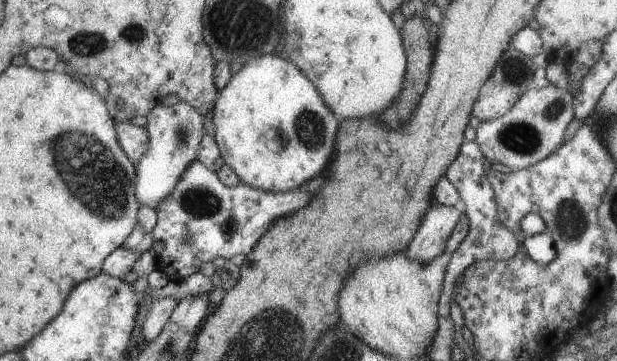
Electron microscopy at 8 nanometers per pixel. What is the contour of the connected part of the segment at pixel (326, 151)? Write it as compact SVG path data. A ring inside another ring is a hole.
M261 55L243 63L239 71L231 75L227 85L218 91L212 107L214 140L224 164L241 183L271 193L297 190L309 177L319 173L331 155L331 141L337 129L337 119L329 113L315 86L291 60L277 55Z

